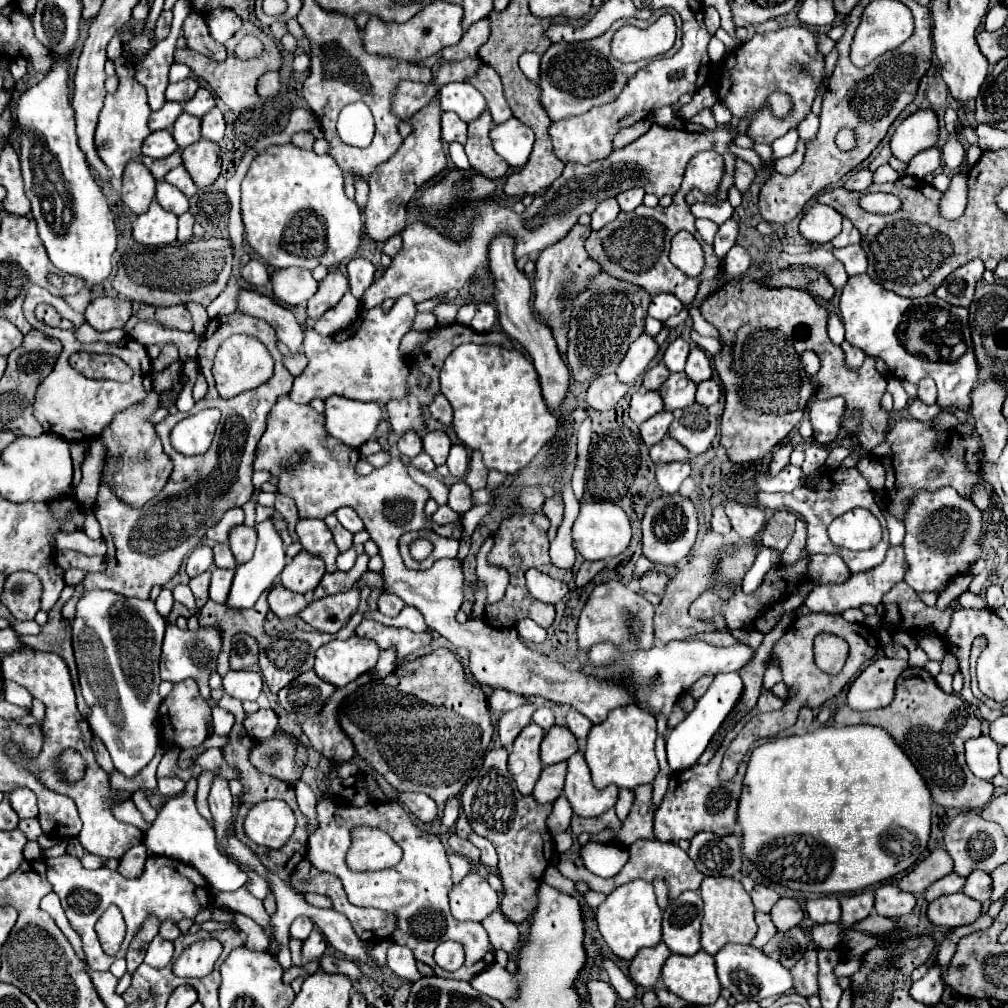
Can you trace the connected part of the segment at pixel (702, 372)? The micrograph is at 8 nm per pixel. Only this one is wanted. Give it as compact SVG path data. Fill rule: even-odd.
M692 348L690 350L690 356L688 356L688 362L686 362L686 370L684 370L686 374L688 374L688 378L692 380L692 382L704 382L704 380L708 380L710 376L712 376L712 368L710 368L710 360L708 360L708 356L704 354L704 350L700 350L700 348Z

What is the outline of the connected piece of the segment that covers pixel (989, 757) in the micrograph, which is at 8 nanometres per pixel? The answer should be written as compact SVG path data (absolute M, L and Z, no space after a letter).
M980 736L964 742L966 764L974 776L982 780L992 780L998 772L998 744L990 736Z

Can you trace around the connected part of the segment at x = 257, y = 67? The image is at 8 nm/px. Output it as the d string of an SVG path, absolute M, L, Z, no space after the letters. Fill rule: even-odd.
M262 32L262 42L266 46L266 52L260 58L256 58L256 60L238 60L234 56L234 50L230 50L228 58L224 62L216 62L216 60L210 60L210 58L206 58L202 54L196 54L190 48L176 48L174 62L182 62L188 68L192 68L192 72L198 78L206 80L210 84L210 88L222 98L222 102L230 110L248 110L248 108L254 108L258 104L258 100L260 100L258 94L256 94L256 84L258 84L260 76L266 74L266 72L270 72L270 70L278 72L280 66L282 66L282 52L280 52L278 44L270 36L266 36L264 32Z

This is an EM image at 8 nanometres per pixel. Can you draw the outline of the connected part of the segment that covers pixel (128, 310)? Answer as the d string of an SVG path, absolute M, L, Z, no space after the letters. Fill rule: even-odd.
M100 296L90 302L86 308L86 322L98 332L112 328L122 328L132 316L132 302L128 298Z

